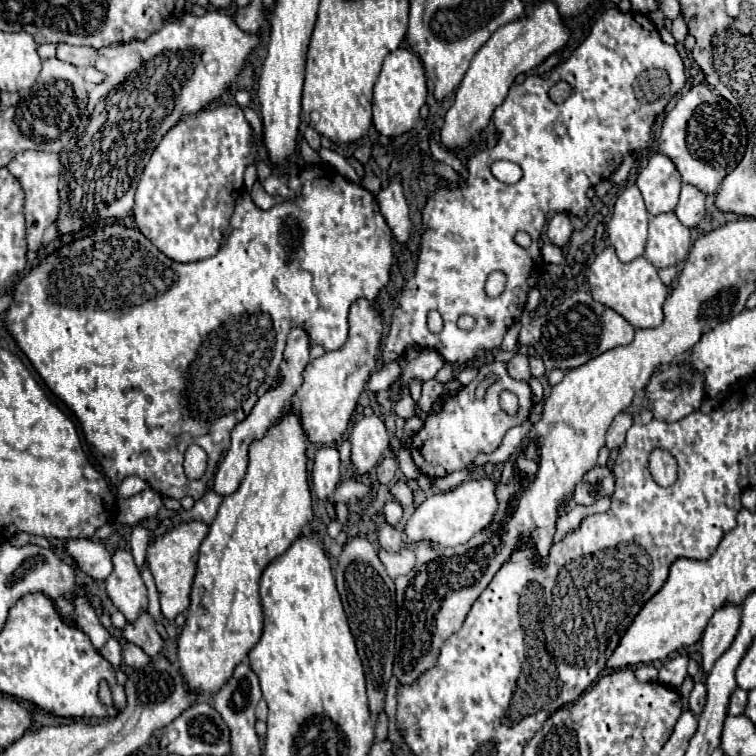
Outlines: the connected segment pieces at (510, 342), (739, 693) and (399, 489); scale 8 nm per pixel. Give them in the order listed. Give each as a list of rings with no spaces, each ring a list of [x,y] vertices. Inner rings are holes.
[[[516,323],[516,325],[512,325],[512,327],[508,329],[508,333],[506,333],[500,349],[502,349],[502,351],[514,351],[514,349],[518,347],[518,333],[520,333],[520,323]]]
[[[736,689],[730,697],[728,715],[742,715],[744,709],[746,709],[746,701],[748,701],[748,693],[744,689]]]
[[[397,482],[391,488],[391,495],[400,504],[412,504],[413,492],[405,482]]]

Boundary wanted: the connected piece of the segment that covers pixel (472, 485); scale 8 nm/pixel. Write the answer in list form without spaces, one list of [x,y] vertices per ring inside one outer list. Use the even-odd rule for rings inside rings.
[[[490,477],[484,479],[468,479],[460,483],[456,489],[450,489],[446,493],[434,493],[424,503],[416,507],[412,517],[408,519],[404,533],[412,543],[426,541],[432,549],[446,549],[456,547],[460,543],[470,541],[478,531],[488,527],[494,519],[494,513],[498,509],[498,499],[494,495],[496,483]]]

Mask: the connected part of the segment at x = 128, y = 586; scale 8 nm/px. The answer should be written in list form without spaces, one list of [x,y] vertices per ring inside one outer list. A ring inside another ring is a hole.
[[[116,551],[112,561],[114,571],[106,579],[106,591],[112,603],[124,613],[124,617],[128,621],[136,621],[138,615],[148,607],[148,593],[144,581],[128,551]]]

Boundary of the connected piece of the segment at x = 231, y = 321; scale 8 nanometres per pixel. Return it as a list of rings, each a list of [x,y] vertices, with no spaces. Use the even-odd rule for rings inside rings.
[[[260,161],[258,163],[258,179],[260,179],[260,183],[264,183],[266,193],[270,193],[272,197],[282,197],[282,203],[276,203],[270,209],[262,211],[254,205],[248,193],[241,195],[236,200],[234,215],[230,219],[230,229],[224,237],[224,243],[220,245],[220,251],[210,259],[196,261],[196,263],[176,263],[176,261],[168,259],[166,255],[162,255],[138,229],[130,229],[126,225],[110,221],[102,227],[96,227],[88,235],[76,237],[70,247],[60,247],[60,249],[44,255],[40,265],[34,267],[30,273],[26,273],[24,279],[18,281],[18,285],[16,285],[16,295],[14,295],[12,307],[8,307],[8,311],[2,317],[4,327],[14,337],[18,347],[26,353],[26,357],[30,359],[30,363],[34,365],[38,375],[44,379],[48,389],[58,399],[62,399],[70,411],[74,411],[76,419],[80,421],[84,439],[106,459],[114,461],[114,465],[110,465],[110,469],[104,469],[106,477],[110,479],[110,483],[114,487],[118,487],[124,477],[136,475],[136,477],[144,479],[162,497],[172,497],[172,499],[180,501],[182,497],[190,495],[194,501],[198,501],[204,495],[206,487],[210,485],[220,459],[224,457],[226,449],[230,447],[230,433],[232,433],[234,425],[238,425],[244,417],[250,415],[256,401],[274,383],[276,371],[282,361],[282,351],[286,345],[288,331],[294,325],[306,325],[312,345],[320,343],[326,351],[340,349],[348,335],[350,303],[354,303],[358,297],[374,299],[378,295],[378,291],[388,283],[390,265],[392,265],[392,233],[390,233],[390,227],[386,225],[386,219],[382,217],[382,213],[378,209],[376,197],[368,189],[364,189],[362,185],[350,183],[346,177],[342,177],[338,171],[334,171],[328,163],[308,165],[302,173],[284,177],[284,175],[274,173],[266,161]],[[284,225],[298,225],[302,229],[302,235],[300,235],[302,247],[296,255],[290,253],[288,241],[280,233],[280,229]],[[192,443],[198,443],[208,453],[208,469],[200,481],[188,481],[184,475],[184,469],[182,469],[184,451]]]

